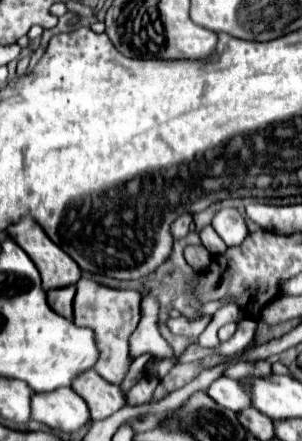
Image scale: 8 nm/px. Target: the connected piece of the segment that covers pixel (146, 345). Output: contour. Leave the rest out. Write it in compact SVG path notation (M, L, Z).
M152 296L142 298L142 320L134 330L134 334L130 336L130 360L142 354L152 354L160 358L174 356L172 348L158 332L156 314L158 314L158 302Z

